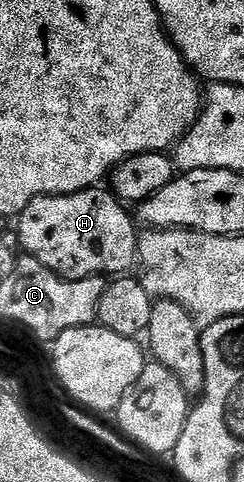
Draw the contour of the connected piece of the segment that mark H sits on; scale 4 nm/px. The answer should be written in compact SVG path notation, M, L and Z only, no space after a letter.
M89 187L71 195L41 195L33 199L17 216L16 234L21 250L31 255L62 279L87 279L93 275L118 277L135 266L138 258L139 228L133 214L125 211L117 195L106 189Z

